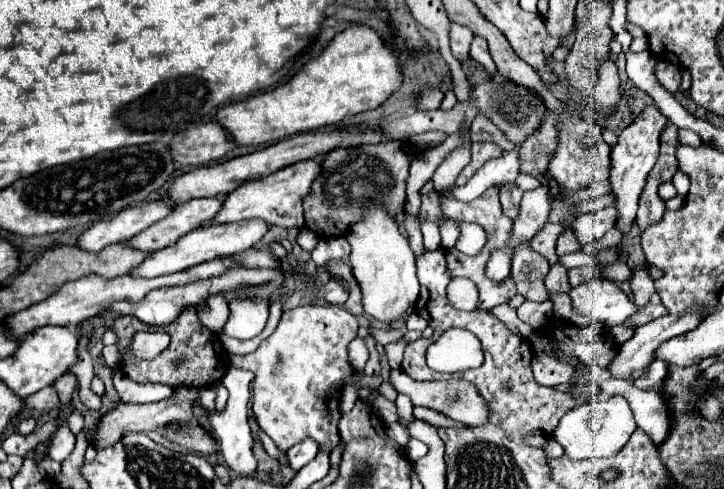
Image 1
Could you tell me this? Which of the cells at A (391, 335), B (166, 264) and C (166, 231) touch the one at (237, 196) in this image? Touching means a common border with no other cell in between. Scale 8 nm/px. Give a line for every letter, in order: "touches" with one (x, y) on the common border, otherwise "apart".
A: apart
B: touches (237, 221)
C: touches (215, 214)

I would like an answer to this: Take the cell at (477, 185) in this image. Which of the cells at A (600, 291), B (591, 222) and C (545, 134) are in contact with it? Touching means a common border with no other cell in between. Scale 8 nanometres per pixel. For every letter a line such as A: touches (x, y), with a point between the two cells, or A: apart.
A: apart
B: apart
C: touches (519, 159)

